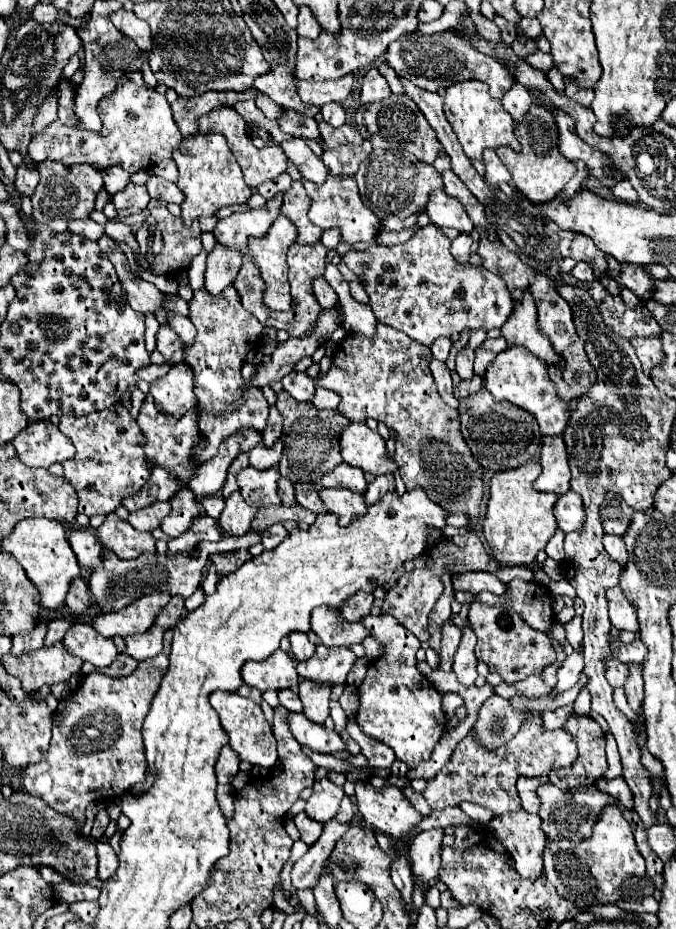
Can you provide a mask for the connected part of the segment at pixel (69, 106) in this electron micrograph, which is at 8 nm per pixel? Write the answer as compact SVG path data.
M127 73L119 79L117 89L113 95L101 99L99 103L99 117L103 121L103 129L99 135L89 131L73 129L75 113L75 85L65 79L59 89L59 117L53 125L45 129L43 135L31 141L29 145L29 157L33 161L61 161L63 165L75 165L75 163L87 163L99 171L105 171L107 167L123 167L127 173L137 173L141 169L151 169L161 159L171 159L171 151L183 135L179 133L175 119L171 115L171 107L165 99L165 95L157 91L149 91L145 87L145 81L141 73Z

